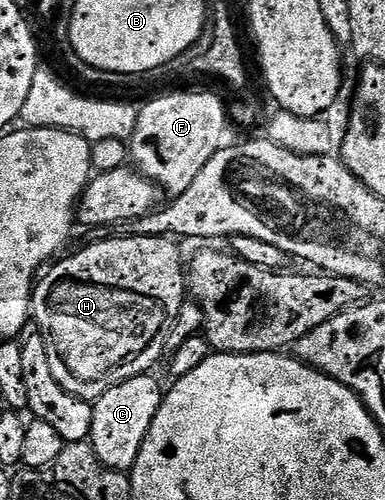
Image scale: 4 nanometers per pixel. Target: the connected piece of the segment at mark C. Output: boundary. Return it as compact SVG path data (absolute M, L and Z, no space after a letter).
M156 374L136 375L97 396L93 403L93 420L88 442L92 443L99 461L105 467L132 472L143 441L161 408L163 387Z

